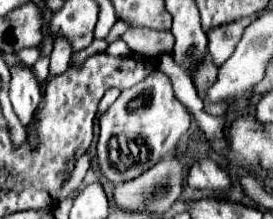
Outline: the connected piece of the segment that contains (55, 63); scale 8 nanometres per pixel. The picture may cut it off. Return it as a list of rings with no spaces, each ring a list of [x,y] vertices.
[[[56,39],[54,51],[52,51],[52,55],[50,55],[50,73],[48,73],[46,81],[42,81],[42,95],[44,95],[46,85],[48,85],[48,81],[52,79],[52,75],[58,75],[58,73],[62,73],[62,71],[68,69],[70,57],[72,57],[70,45],[68,45],[64,39]]]

